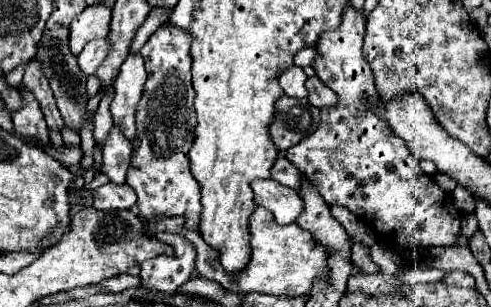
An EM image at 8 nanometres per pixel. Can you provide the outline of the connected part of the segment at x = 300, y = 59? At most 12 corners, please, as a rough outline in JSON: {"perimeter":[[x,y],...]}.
{"perimeter":[[303,48],[295,54],[293,64],[299,68],[311,66],[317,52]]}

